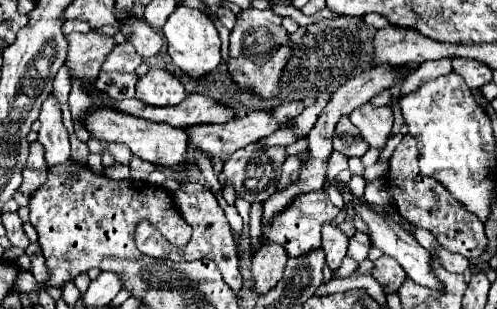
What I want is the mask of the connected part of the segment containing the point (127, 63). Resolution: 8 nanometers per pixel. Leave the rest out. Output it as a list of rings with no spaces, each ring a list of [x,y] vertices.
[[[125,42],[125,44],[117,44],[105,58],[101,70],[103,72],[135,72],[135,68],[141,64],[143,60],[137,58],[135,48]]]

